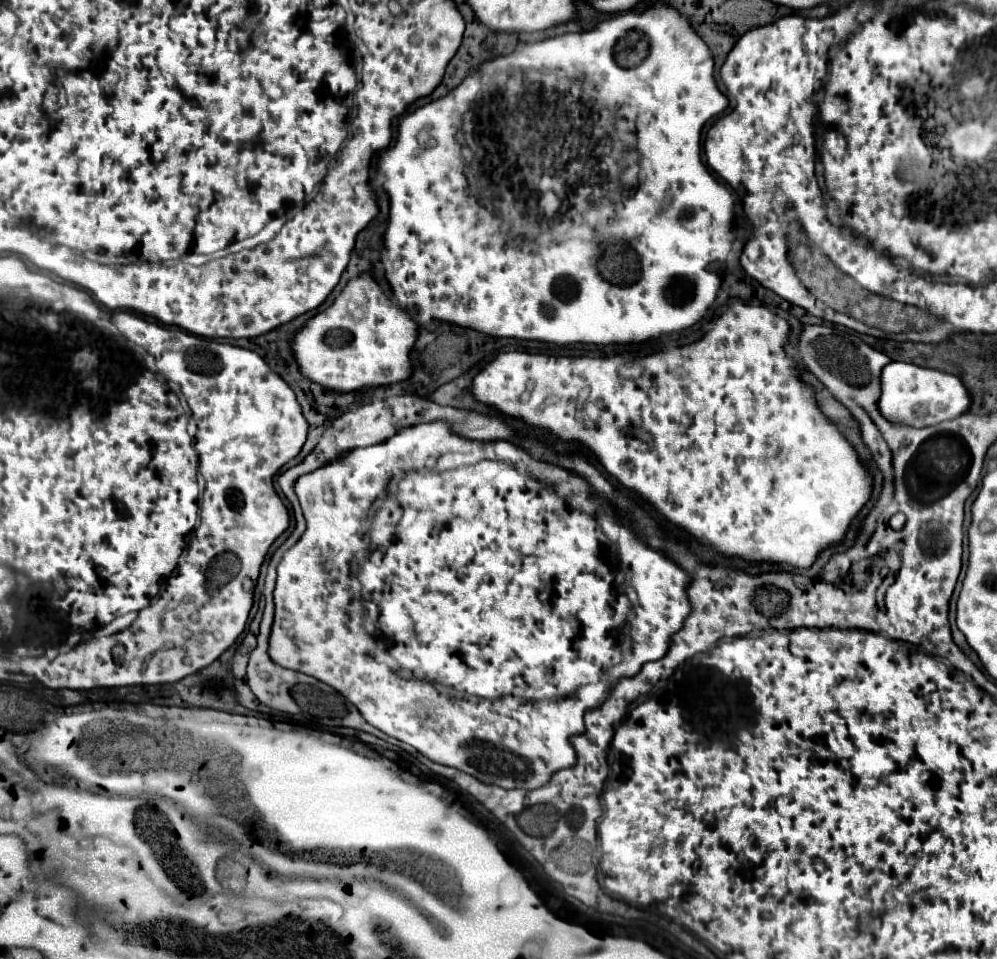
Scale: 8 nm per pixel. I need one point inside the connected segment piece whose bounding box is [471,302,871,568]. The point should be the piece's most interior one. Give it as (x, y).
(741, 453)

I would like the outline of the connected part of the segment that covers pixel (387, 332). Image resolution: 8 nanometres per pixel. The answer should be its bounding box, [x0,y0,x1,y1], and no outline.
[293,274,417,392]

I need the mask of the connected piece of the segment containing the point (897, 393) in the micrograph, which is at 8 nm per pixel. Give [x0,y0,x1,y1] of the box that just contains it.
[877,362,969,428]

